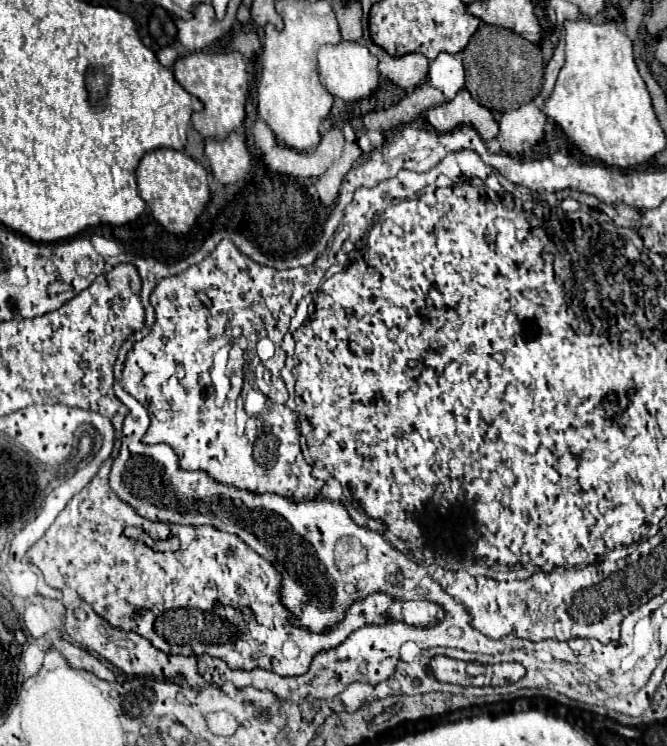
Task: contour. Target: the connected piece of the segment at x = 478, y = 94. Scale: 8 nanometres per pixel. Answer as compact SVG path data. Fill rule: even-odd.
M490 24L480 26L482 28L476 30L472 40L468 42L468 48L464 48L462 52L466 90L480 106L488 108L494 116L532 102L538 96L544 80L544 62L540 48L512 30L500 26L488 28Z

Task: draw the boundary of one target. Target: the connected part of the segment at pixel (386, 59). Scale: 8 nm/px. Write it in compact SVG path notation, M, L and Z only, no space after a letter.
M366 36L366 48L378 58L380 74L386 76L388 80L392 80L396 86L410 92L412 88L418 88L420 84L424 84L428 80L430 60L426 56L408 54L402 58L394 58L386 50L382 50L374 42L370 42L368 36Z

